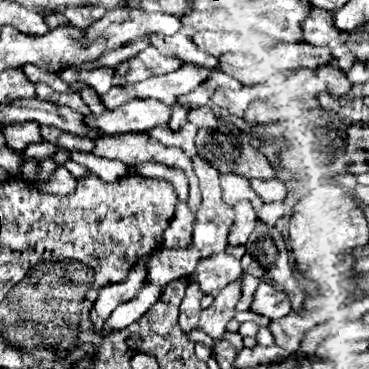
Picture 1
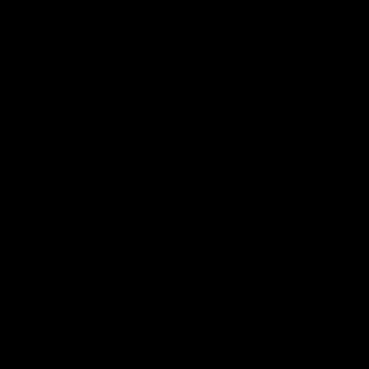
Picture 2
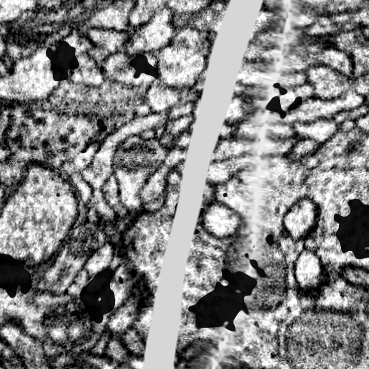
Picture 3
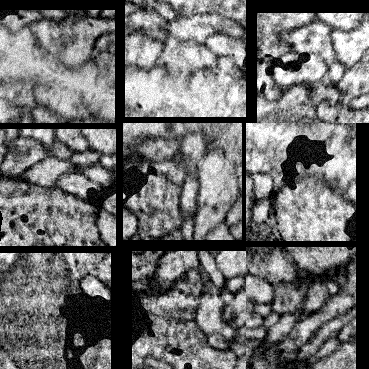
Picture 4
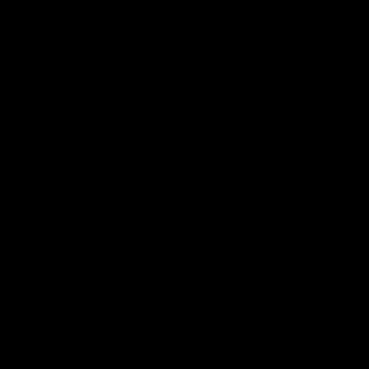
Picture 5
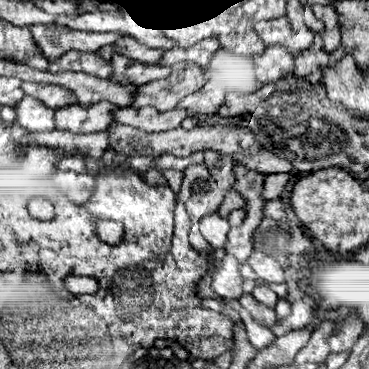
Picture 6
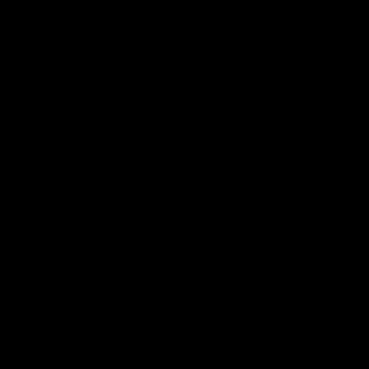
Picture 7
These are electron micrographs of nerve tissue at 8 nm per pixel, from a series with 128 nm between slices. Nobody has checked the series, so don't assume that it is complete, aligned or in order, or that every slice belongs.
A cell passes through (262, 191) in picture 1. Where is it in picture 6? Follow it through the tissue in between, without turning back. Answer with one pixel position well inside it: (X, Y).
(276, 180)

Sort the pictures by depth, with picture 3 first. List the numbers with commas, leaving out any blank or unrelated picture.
3, 6, 4, 1

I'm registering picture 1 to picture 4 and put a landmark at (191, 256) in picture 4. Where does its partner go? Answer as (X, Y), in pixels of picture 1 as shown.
(176, 253)

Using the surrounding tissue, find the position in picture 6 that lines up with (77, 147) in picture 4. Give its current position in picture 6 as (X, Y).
(68, 145)

